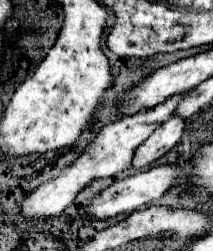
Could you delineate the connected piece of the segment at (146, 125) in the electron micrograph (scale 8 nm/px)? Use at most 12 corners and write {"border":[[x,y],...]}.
{"border":[[186,93],[106,125],[60,177],[22,201],[24,217],[60,215],[90,181],[132,165],[138,145]]}

